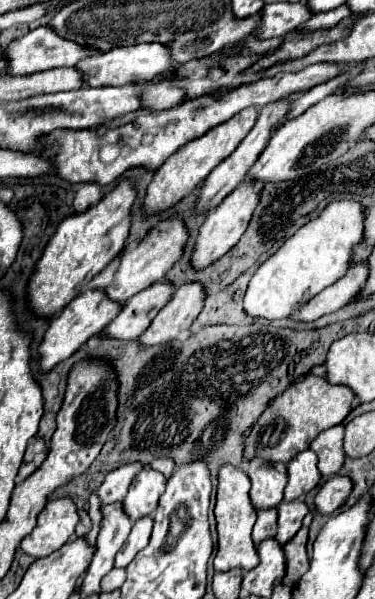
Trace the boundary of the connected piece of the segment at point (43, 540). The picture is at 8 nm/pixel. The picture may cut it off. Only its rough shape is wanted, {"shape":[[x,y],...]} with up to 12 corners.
{"shape":[[69,497],[49,501],[21,549],[35,559],[73,537],[77,507]]}

